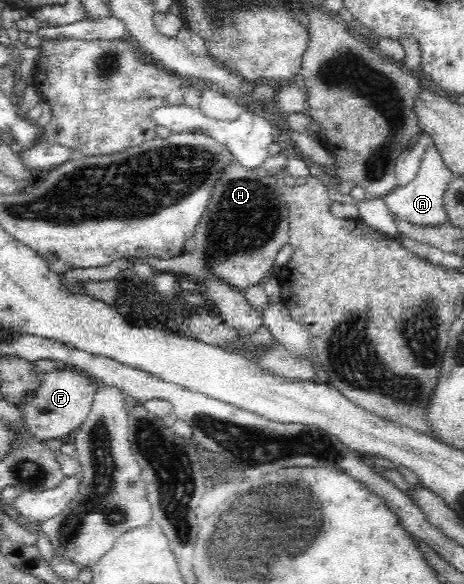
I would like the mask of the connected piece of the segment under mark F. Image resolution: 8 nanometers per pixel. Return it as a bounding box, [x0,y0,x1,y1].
[18,368,97,441]

